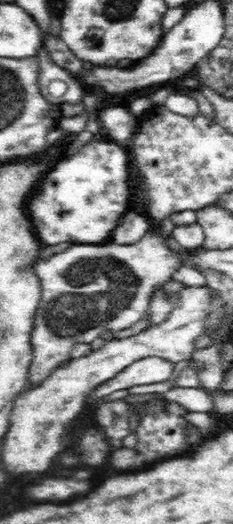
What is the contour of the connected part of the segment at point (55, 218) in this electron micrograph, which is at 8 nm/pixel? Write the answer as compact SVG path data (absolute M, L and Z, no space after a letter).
M88 143L79 148L73 157L55 163L33 189L27 201L27 211L35 229L39 243L59 245L59 243L104 244L119 226L121 217L127 212L129 203L129 163L133 161L126 148L115 143Z

